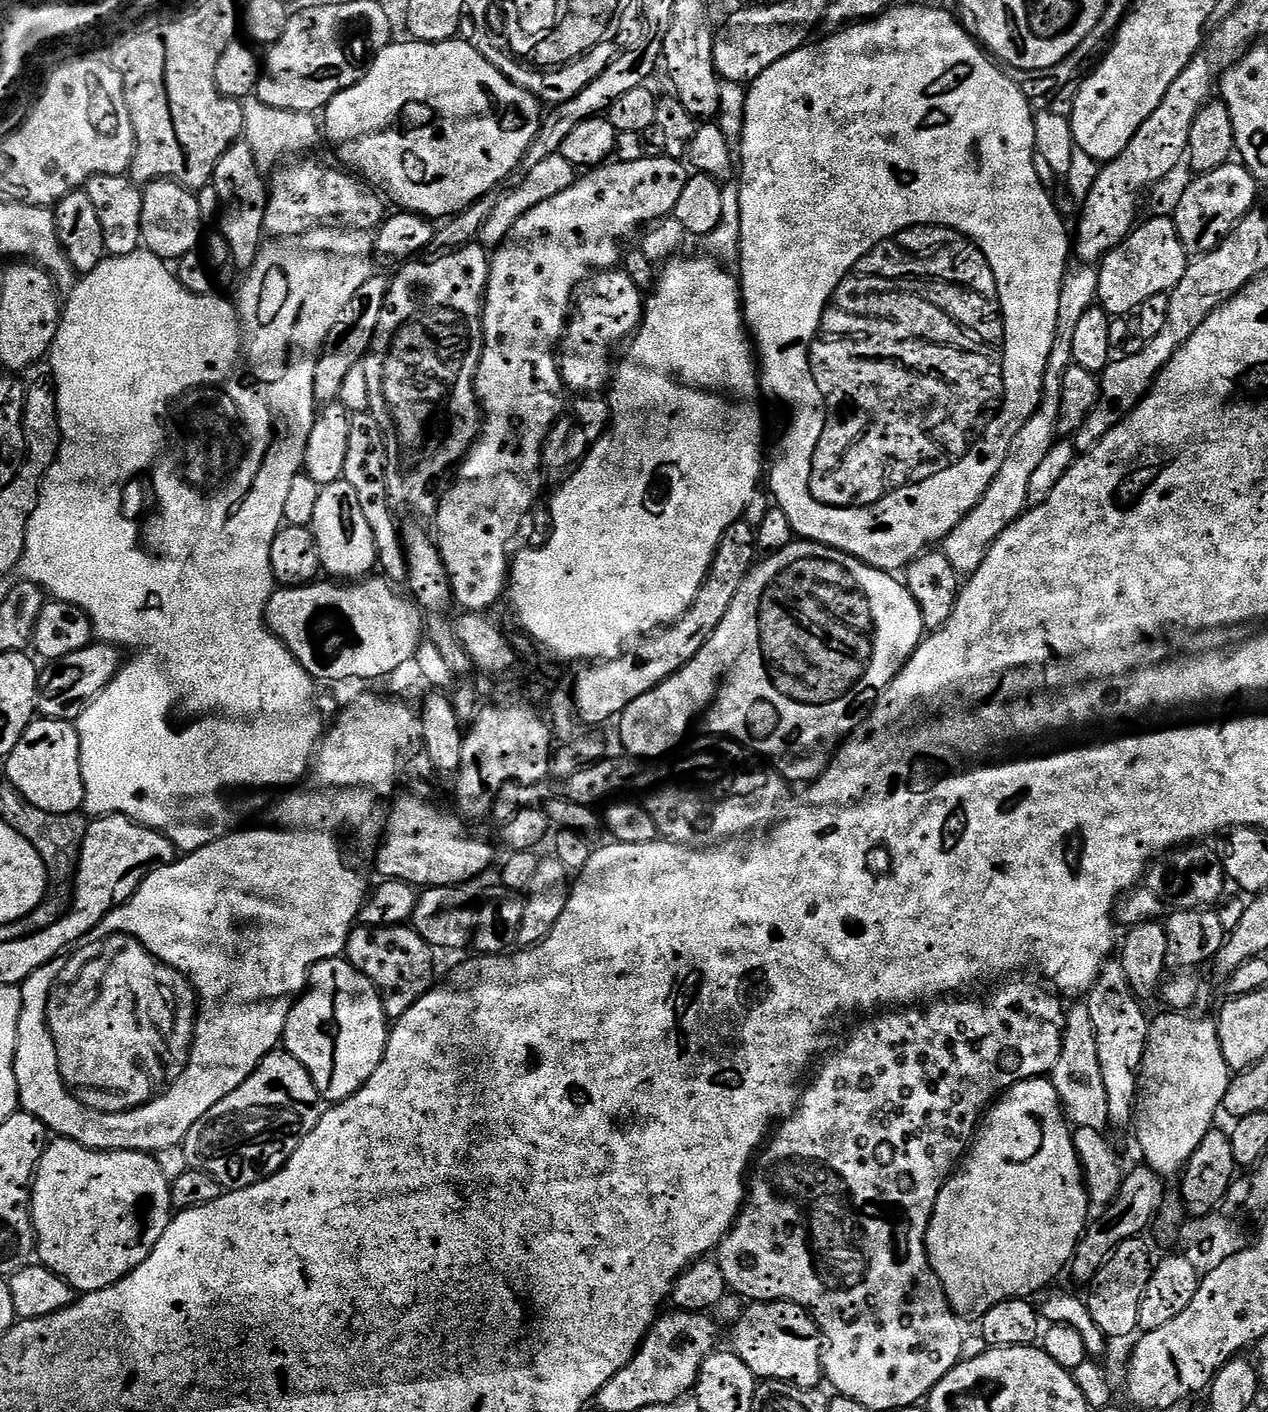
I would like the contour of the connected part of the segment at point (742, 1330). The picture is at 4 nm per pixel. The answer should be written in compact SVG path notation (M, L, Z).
M789 1300L749 1303L731 1332L731 1347L761 1381L784 1380L799 1388L821 1387L826 1341L811 1312L802 1306Z

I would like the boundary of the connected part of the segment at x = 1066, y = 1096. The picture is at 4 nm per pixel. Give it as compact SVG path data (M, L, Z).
M1080 1002L1077 1008L1069 1007L1066 1015L1066 1030L1062 1042L1062 1054L1052 1067L1050 1079L1058 1090L1060 1106L1064 1115L1076 1128L1089 1128L1107 1133L1110 1125L1110 1105L1106 1102L1106 1086L1102 1083L1102 1066L1098 1066L1098 1038L1094 1034L1094 1022L1090 1022L1087 1003Z

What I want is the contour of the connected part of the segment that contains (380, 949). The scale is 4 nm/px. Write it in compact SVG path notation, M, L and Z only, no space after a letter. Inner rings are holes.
M357 926L352 929L346 949L346 959L380 989L384 1009L392 1022L432 991L437 979L436 960L432 956L434 949L410 926Z

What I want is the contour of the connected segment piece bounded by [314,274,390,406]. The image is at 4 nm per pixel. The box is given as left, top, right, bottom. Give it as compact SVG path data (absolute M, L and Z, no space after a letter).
M373 274L362 287L342 306L342 314L338 314L338 322L330 326L330 334L326 334L326 342L320 351L318 362L314 366L314 394L317 405L323 406L339 401L342 382L346 382L346 374L354 370L354 366L364 363L368 348L374 338L374 330L378 326L378 318L384 309L384 299L388 293L389 277Z

